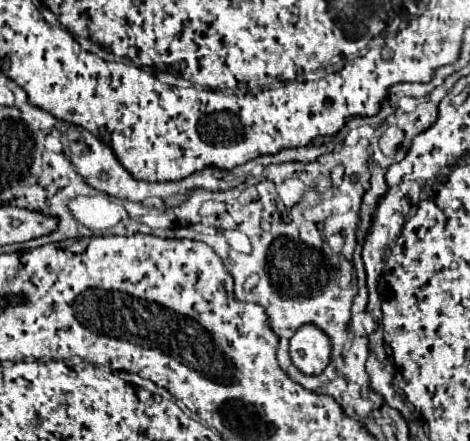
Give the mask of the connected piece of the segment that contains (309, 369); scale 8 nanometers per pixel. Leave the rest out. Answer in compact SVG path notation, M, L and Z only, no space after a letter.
M313 324L301 326L289 342L289 354L297 370L307 376L321 374L331 360L331 344L323 330Z

